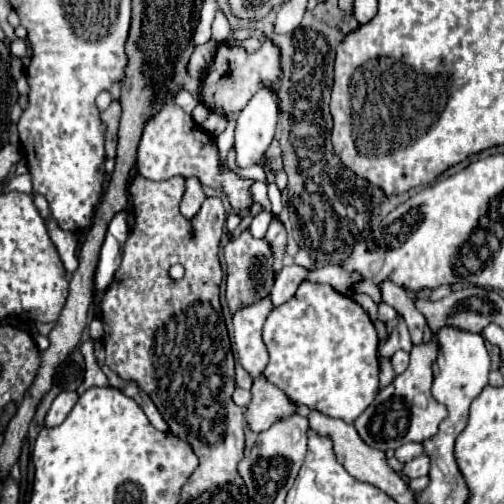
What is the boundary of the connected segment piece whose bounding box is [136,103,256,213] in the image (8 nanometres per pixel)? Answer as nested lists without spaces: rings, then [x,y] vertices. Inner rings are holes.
[[[166,103],[148,123],[140,141],[138,149],[138,173],[142,173],[146,179],[170,179],[176,175],[182,175],[184,179],[188,177],[198,177],[198,181],[206,187],[212,187],[214,191],[220,191],[232,205],[236,213],[250,211],[254,205],[252,199],[252,185],[256,183],[254,179],[240,177],[236,171],[232,171],[226,163],[220,161],[218,155],[218,145],[216,137],[206,133],[194,119],[184,113],[178,105]]]

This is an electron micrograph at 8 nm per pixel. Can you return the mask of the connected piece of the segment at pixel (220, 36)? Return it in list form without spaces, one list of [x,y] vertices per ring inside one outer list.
[[[218,8],[212,24],[212,39],[220,42],[227,41],[230,36],[230,31],[230,24],[226,16],[221,9]]]

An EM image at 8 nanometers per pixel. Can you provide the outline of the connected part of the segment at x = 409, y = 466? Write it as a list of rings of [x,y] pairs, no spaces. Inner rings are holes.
[[[422,453],[420,457],[416,457],[404,465],[404,473],[408,477],[422,477],[428,471],[430,471],[430,457],[426,453]]]

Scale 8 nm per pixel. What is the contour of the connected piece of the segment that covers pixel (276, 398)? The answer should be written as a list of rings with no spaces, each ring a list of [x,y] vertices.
[[[264,377],[252,383],[252,401],[246,411],[246,421],[254,433],[262,433],[270,429],[272,423],[292,415],[296,415],[296,405],[282,389],[270,385]]]

